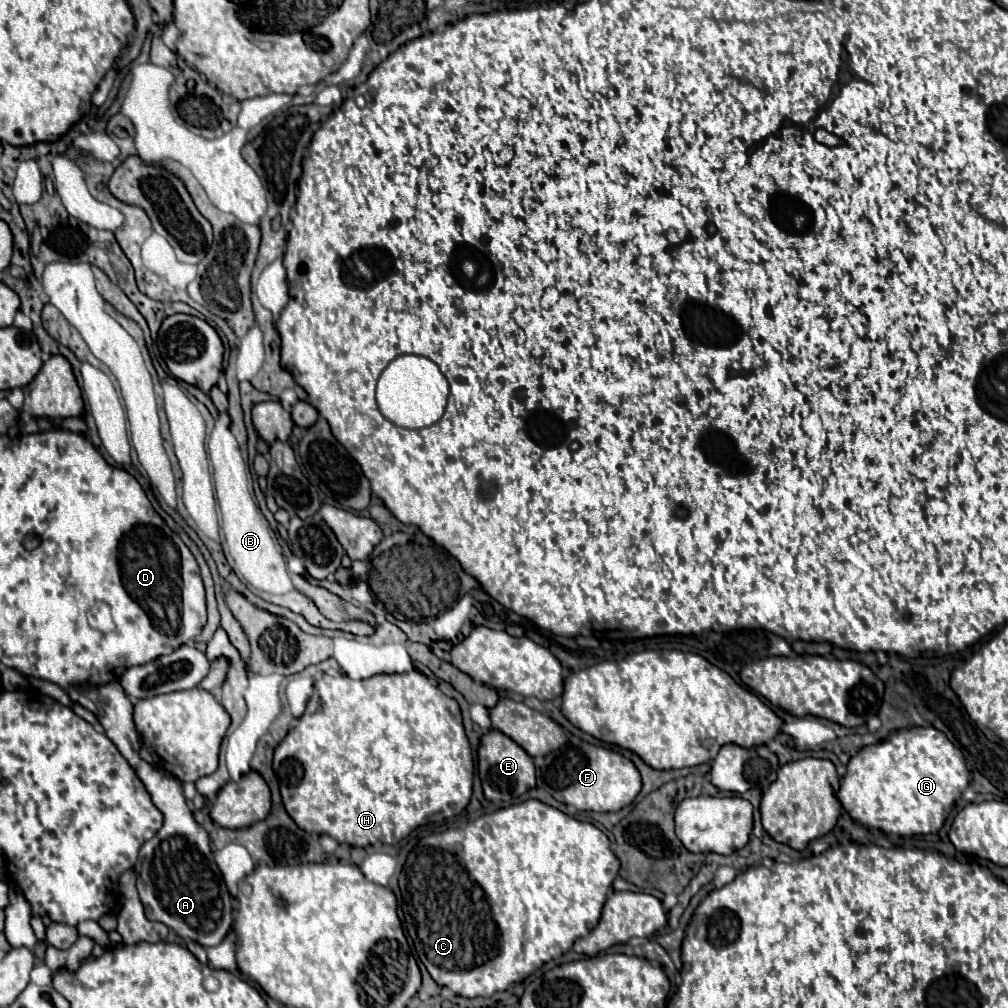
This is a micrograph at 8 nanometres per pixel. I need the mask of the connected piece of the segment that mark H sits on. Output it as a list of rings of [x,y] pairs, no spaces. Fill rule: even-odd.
[[[411,670],[405,674],[375,674],[365,680],[353,680],[345,674],[339,674],[339,676],[323,674],[321,678],[315,680],[313,690],[315,692],[309,698],[303,716],[289,730],[285,740],[275,748],[275,756],[273,756],[273,770],[279,780],[285,810],[289,812],[289,816],[295,820],[295,824],[301,830],[315,832],[315,834],[329,834],[337,842],[347,842],[351,846],[369,846],[375,842],[395,844],[407,834],[411,834],[415,828],[425,824],[429,816],[441,812],[445,818],[451,818],[469,804],[471,788],[473,788],[473,754],[471,754],[471,746],[469,746],[465,728],[461,722],[459,704],[455,702],[455,698],[445,696],[437,686],[429,684],[425,674]]]

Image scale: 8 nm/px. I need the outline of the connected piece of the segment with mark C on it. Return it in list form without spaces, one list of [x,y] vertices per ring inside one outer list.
[[[525,800],[521,804],[513,804],[508,808],[501,808],[491,814],[485,814],[485,816],[477,818],[475,822],[469,822],[465,826],[465,830],[451,828],[447,832],[431,834],[427,838],[419,840],[419,844],[409,852],[407,862],[399,876],[399,888],[401,888],[401,898],[403,898],[403,910],[405,910],[405,926],[407,926],[409,936],[413,938],[413,944],[415,944],[415,950],[417,950],[421,962],[425,964],[431,978],[439,986],[447,986],[455,994],[465,996],[465,998],[491,996],[495,992],[505,990],[509,984],[517,982],[519,978],[535,972],[537,968],[541,968],[541,964],[561,958],[573,946],[573,942],[577,938],[587,936],[597,926],[597,922],[601,918],[601,908],[605,904],[607,890],[613,884],[613,880],[619,872],[619,866],[621,864],[611,850],[609,838],[597,826],[593,826],[589,822],[579,822],[553,806],[543,804],[541,800]]]

